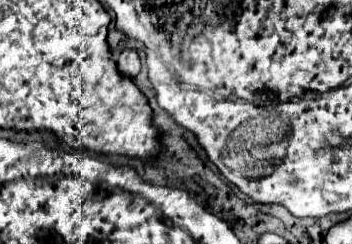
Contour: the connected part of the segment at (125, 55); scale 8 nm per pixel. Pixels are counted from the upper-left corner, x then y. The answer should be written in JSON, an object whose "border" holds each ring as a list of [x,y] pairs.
{"border":[[[126,48],[118,54],[118,70],[132,78],[140,72],[140,54],[136,48]]]}

